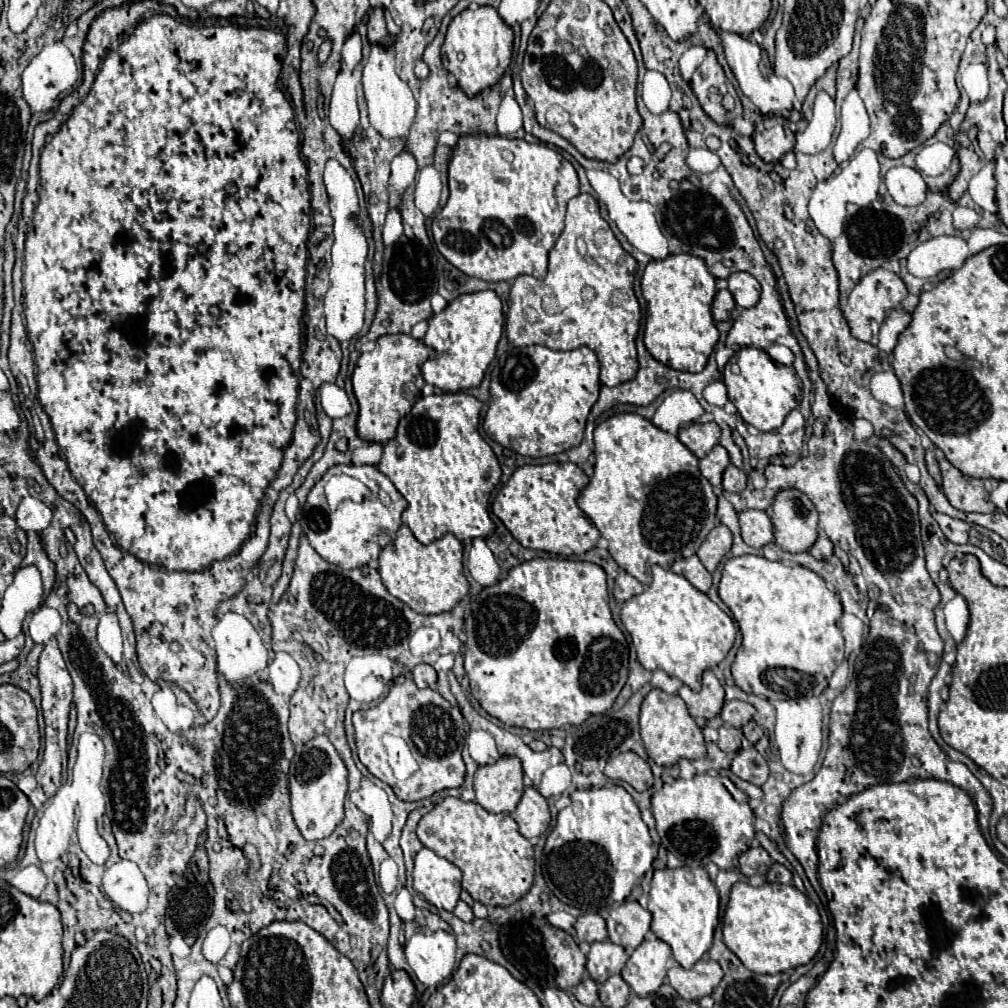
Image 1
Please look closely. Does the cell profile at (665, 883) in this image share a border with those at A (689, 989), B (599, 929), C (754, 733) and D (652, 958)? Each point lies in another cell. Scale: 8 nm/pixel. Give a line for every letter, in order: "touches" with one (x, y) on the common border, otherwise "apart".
A: touches (686, 967)
B: apart
C: apart
D: touches (663, 941)

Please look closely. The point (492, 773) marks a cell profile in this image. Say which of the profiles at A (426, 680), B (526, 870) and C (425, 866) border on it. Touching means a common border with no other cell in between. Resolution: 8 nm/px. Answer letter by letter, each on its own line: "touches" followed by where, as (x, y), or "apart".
A: apart
B: touches (489, 811)
C: apart

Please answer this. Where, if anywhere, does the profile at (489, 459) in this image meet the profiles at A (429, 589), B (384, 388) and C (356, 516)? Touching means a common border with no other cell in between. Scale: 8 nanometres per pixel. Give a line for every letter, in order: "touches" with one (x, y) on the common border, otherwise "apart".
A: touches (432, 541)
B: touches (400, 419)
C: touches (397, 491)

